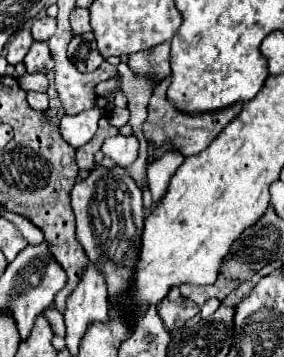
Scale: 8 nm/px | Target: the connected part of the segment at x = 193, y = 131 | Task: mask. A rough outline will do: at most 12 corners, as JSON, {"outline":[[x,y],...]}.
{"outline":[[160,82],[148,102],[144,136],[170,140],[184,158],[200,154],[240,112],[186,116],[166,100]]}

